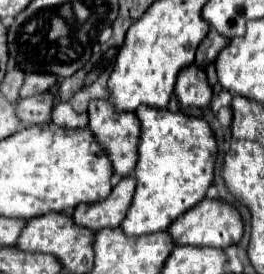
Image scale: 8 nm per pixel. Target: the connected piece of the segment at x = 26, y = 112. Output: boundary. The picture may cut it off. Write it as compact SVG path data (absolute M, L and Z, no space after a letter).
M49 92L17 102L17 118L23 126L47 124L51 110L53 110L53 96Z

